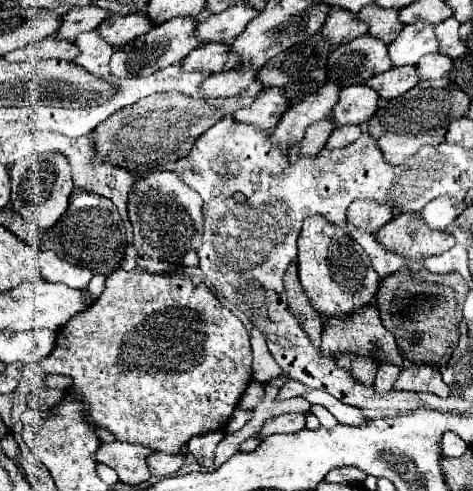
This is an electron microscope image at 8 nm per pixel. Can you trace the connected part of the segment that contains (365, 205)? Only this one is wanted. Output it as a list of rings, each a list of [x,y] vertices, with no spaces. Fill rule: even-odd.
[[[354,200],[348,208],[348,222],[366,232],[378,232],[390,218],[392,208],[374,200]]]

